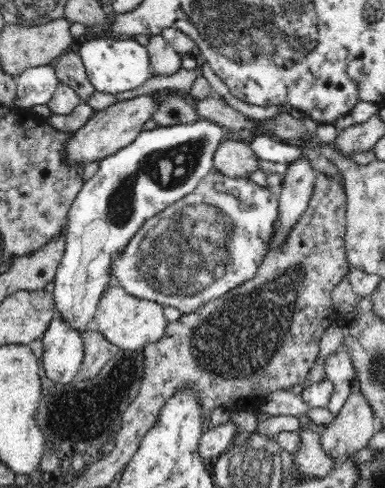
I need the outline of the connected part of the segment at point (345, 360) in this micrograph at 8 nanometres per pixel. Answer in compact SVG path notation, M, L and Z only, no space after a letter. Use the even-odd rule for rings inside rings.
M343 342L341 346L327 356L325 373L326 378L334 383L335 388L327 408L336 416L342 410L342 406L350 394L350 388L353 386L352 381L356 378L356 370Z

